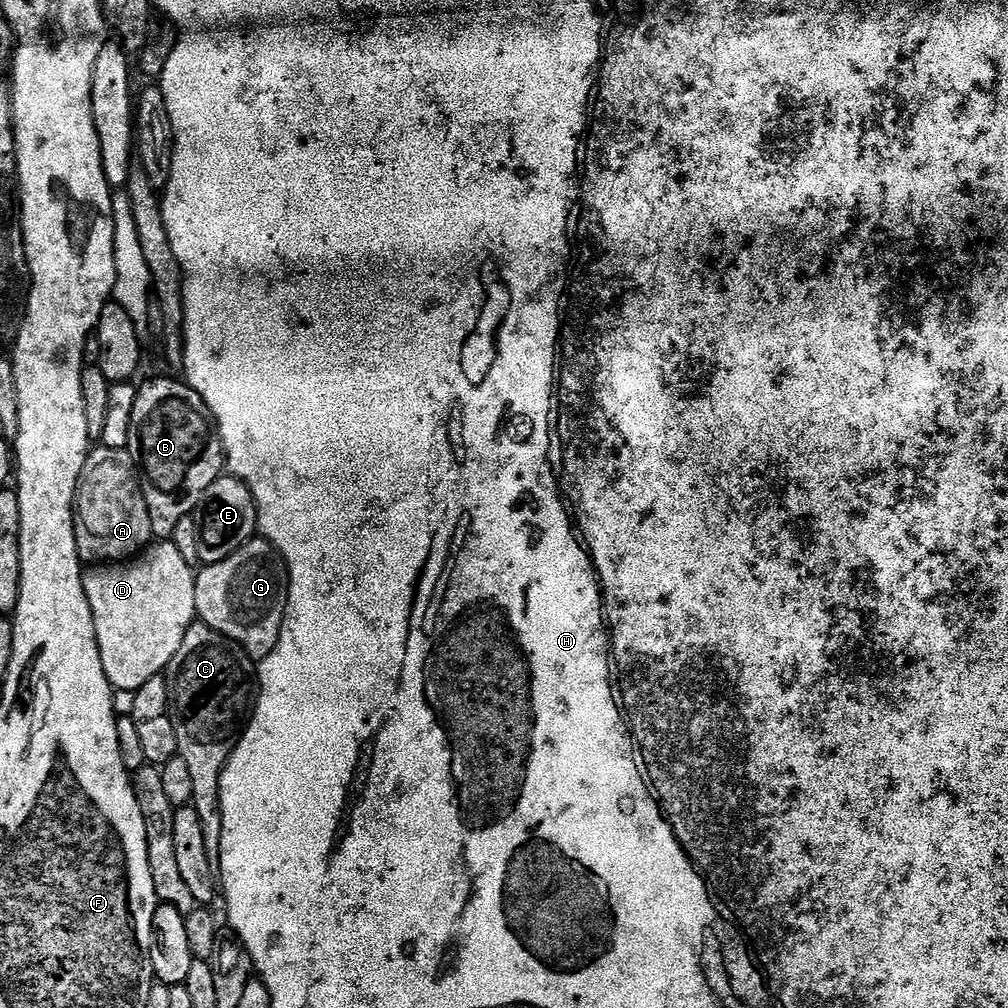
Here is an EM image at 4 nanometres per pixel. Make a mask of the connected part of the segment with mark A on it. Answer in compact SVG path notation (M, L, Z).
M103 446L89 451L76 484L74 519L78 554L88 566L127 562L153 543L150 510L146 506L144 486L131 451Z

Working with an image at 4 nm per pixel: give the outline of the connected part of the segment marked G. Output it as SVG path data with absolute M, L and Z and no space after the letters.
M253 538L247 540L230 558L217 564L203 565L196 572L196 589L194 590L197 617L206 626L218 630L226 638L230 638L253 660L259 662L266 659L274 650L280 637L282 622L288 605L288 563L281 558L280 551L268 540Z

